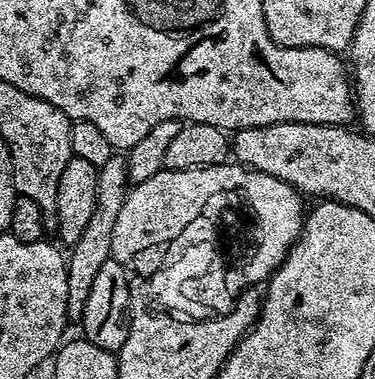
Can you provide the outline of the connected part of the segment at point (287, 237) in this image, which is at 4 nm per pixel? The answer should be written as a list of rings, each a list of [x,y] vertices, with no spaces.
[[[238,164],[192,170],[161,169],[149,176],[149,180],[134,183],[128,189],[127,199],[117,216],[117,225],[113,227],[111,257],[127,264],[130,258],[154,246],[171,244],[171,234],[175,234],[183,222],[191,222],[191,218],[195,218],[195,210],[207,202],[207,194],[215,194],[215,190],[235,190],[235,186],[239,186],[239,190],[255,202],[255,210],[259,210],[259,234],[263,234],[263,238],[259,238],[259,254],[255,254],[255,262],[263,258],[259,274],[270,279],[303,232],[305,198],[295,187],[285,184],[285,180],[277,180],[277,176],[249,170]]]

